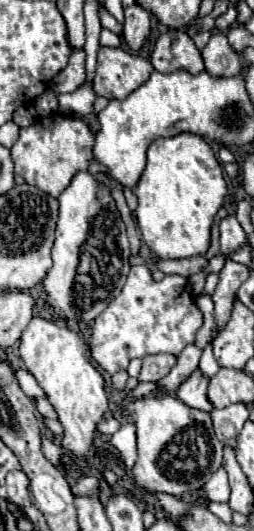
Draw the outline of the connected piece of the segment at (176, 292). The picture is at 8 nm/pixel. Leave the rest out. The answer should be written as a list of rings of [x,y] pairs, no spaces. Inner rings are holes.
[[[144,264],[132,266],[122,292],[94,320],[90,352],[108,374],[116,374],[126,370],[132,358],[144,358],[146,354],[158,352],[178,356],[188,342],[194,342],[200,326],[202,312],[192,302],[188,278],[166,276],[162,282],[156,282]]]

